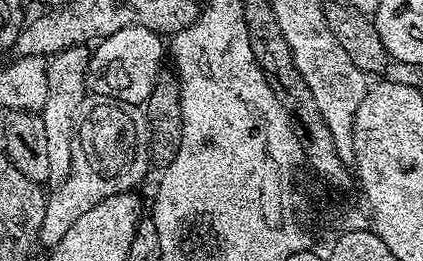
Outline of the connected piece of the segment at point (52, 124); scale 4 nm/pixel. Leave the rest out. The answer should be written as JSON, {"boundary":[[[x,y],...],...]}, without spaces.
{"boundary":[[[81,44],[58,51],[57,54],[51,55],[47,63],[46,104],[38,113],[42,124],[46,127],[46,144],[50,163],[48,182],[53,187],[61,186],[72,167],[72,145],[76,135],[76,125],[80,123],[80,115],[84,110],[84,99],[90,94],[89,57],[89,47]]]}

